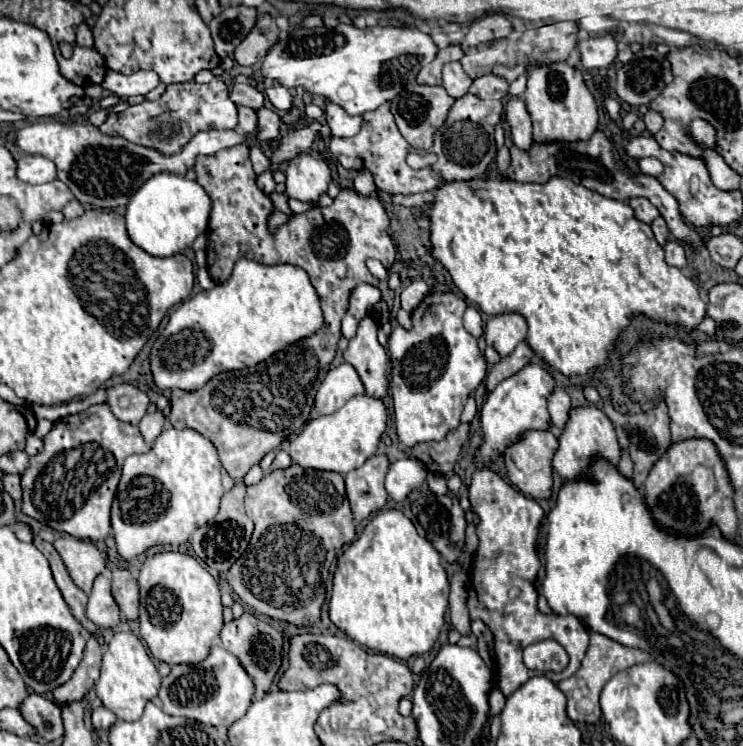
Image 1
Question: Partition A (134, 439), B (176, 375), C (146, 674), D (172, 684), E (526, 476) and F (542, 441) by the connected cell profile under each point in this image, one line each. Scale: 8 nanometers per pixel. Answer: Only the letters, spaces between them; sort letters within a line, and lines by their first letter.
A
B
C
D
E F

